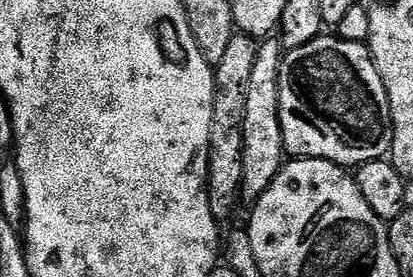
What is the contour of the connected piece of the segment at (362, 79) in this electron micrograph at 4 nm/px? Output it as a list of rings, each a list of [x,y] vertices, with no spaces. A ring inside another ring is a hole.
[[[321,35],[315,37],[306,47],[290,49],[284,53],[284,62],[280,72],[280,122],[282,123],[282,135],[284,136],[284,151],[289,158],[313,157],[329,161],[335,165],[345,167],[359,167],[371,161],[385,160],[392,152],[392,140],[394,139],[394,127],[392,126],[392,112],[390,111],[390,99],[386,95],[386,83],[382,83],[382,75],[372,58],[372,52],[365,42],[344,41],[339,35]]]

